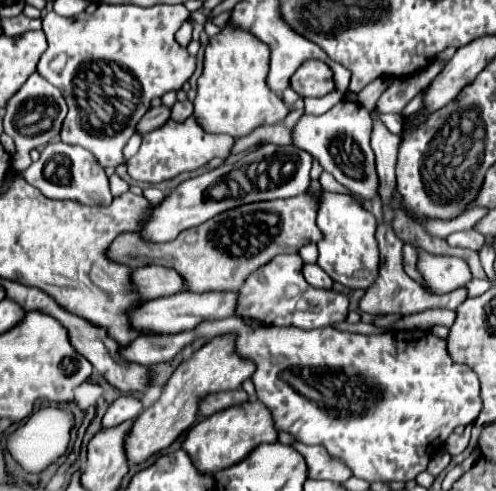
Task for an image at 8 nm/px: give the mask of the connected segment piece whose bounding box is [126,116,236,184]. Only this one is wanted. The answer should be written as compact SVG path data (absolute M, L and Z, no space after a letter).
M190 116L184 122L168 120L162 128L156 128L142 136L142 146L136 156L132 156L126 166L128 174L138 182L164 182L170 180L182 172L192 172L202 168L212 158L228 158L232 154L232 148L236 144L236 138L226 134L208 134L196 120L196 116Z

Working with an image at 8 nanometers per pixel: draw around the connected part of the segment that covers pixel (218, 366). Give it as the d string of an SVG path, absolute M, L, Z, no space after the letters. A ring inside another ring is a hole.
M220 336L196 350L188 360L184 360L172 378L168 380L162 396L146 408L134 422L130 436L126 438L126 454L134 464L144 462L152 456L152 452L160 452L168 448L182 432L186 432L198 416L198 400L202 396L210 396L210 392L226 392L240 388L244 380L248 380L254 372L254 364L242 360L234 350L234 340L230 336Z

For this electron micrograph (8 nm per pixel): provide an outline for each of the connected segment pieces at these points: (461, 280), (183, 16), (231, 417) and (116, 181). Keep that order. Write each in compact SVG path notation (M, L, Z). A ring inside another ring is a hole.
M414 246L418 252L418 272L430 294L448 294L472 280L472 272L466 260L458 256L436 256L420 246Z
M100 4L94 14L82 12L72 18L62 18L56 12L48 12L42 18L48 48L40 56L38 72L50 84L60 88L66 98L68 116L62 126L62 142L90 150L104 168L122 164L122 148L136 132L134 128L150 108L150 102L166 92L180 90L194 74L194 56L190 56L174 38L184 20L188 20L188 10L184 4L159 4L149 8L134 4Z
M256 400L256 402L240 404L234 408L226 408L210 418L204 418L198 424L194 424L182 440L182 450L188 452L188 456L192 458L194 466L200 472L214 474L218 470L224 470L224 468L240 462L242 458L246 458L258 444L276 442L276 436L278 436L278 430L274 428L268 408L264 408L264 404Z
M116 173L109 177L109 183L113 197L119 196L129 190L129 185Z

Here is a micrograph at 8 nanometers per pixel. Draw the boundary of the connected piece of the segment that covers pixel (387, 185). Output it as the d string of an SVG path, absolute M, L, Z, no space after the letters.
M374 118L372 122L374 122L374 126L372 126L372 150L376 154L376 168L378 168L378 178L380 178L380 198L386 204L392 204L392 188L396 184L394 166L396 166L400 136L392 134L382 124L382 120Z

